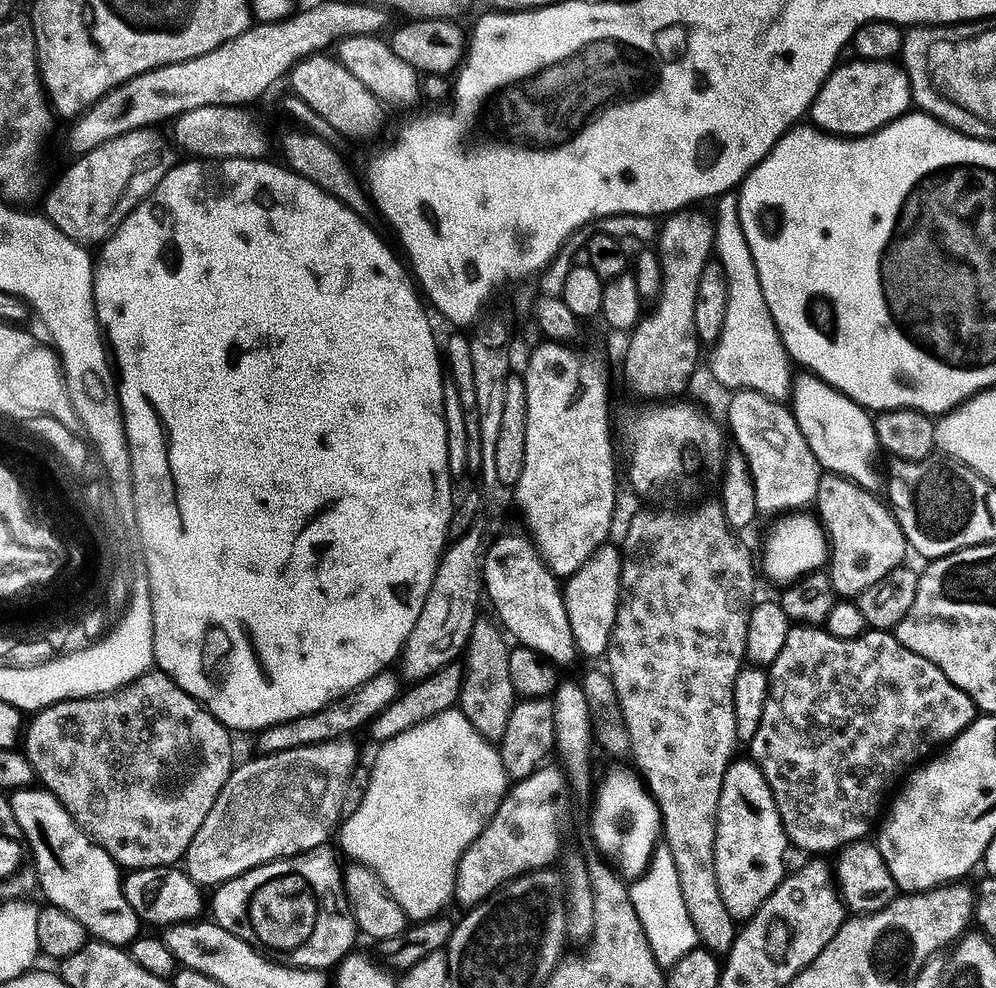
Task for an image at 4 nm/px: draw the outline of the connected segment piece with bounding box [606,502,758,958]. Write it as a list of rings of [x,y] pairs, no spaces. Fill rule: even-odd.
[[[713,502],[713,504],[704,504],[704,505],[702,505],[702,506],[701,506],[701,508],[696,508],[696,509],[694,509],[694,510],[693,510],[693,512],[640,512],[640,513],[638,513],[638,514],[637,514],[637,516],[636,516],[636,517],[634,517],[634,518],[633,518],[633,520],[632,520],[632,521],[630,521],[630,522],[629,522],[629,524],[628,524],[628,533],[626,533],[626,534],[625,534],[625,536],[624,536],[624,544],[623,544],[623,543],[622,543],[622,551],[623,551],[623,554],[624,554],[624,591],[623,591],[623,592],[621,592],[621,594],[620,594],[620,609],[619,609],[619,610],[618,610],[618,618],[617,618],[617,619],[616,619],[616,625],[615,625],[615,626],[614,626],[614,634],[613,634],[613,635],[612,635],[612,641],[611,641],[611,642],[610,642],[610,646],[609,646],[609,647],[608,647],[608,655],[607,655],[607,657],[606,657],[606,663],[608,663],[608,672],[609,672],[609,674],[610,674],[610,675],[612,675],[612,688],[613,688],[613,690],[614,690],[614,691],[616,691],[616,700],[617,700],[617,702],[618,702],[618,703],[620,703],[620,709],[618,709],[618,712],[619,712],[619,715],[620,715],[620,716],[622,716],[622,717],[623,717],[623,722],[624,722],[624,724],[625,724],[625,726],[626,726],[626,727],[627,727],[627,728],[628,728],[628,732],[629,732],[629,742],[630,742],[630,753],[631,753],[631,752],[632,752],[632,756],[633,756],[633,758],[634,758],[634,759],[636,759],[636,764],[635,764],[635,763],[634,763],[634,768],[635,768],[635,771],[636,771],[636,772],[637,772],[637,773],[639,773],[639,775],[640,775],[640,776],[641,776],[641,777],[642,777],[642,779],[643,779],[643,781],[644,781],[644,783],[645,783],[645,785],[646,785],[646,787],[647,787],[647,789],[648,789],[648,791],[649,791],[649,792],[651,792],[651,793],[652,793],[652,796],[653,796],[653,798],[654,798],[654,799],[656,799],[656,804],[657,804],[657,805],[658,805],[658,807],[659,807],[659,808],[660,808],[660,818],[661,818],[661,821],[662,821],[662,840],[663,840],[663,843],[664,843],[664,844],[665,844],[665,845],[666,845],[666,850],[667,850],[667,852],[668,852],[668,853],[669,853],[669,854],[671,854],[671,855],[672,855],[672,857],[673,857],[673,858],[674,858],[674,862],[675,862],[675,863],[676,863],[676,865],[677,865],[677,866],[678,866],[678,882],[679,882],[679,883],[680,883],[680,885],[681,885],[681,886],[682,886],[682,898],[683,898],[683,900],[685,900],[685,902],[686,902],[686,910],[690,910],[690,920],[691,920],[691,921],[692,921],[692,922],[694,922],[694,928],[695,928],[695,930],[696,930],[696,933],[697,933],[697,934],[698,934],[698,936],[699,936],[699,938],[700,938],[700,944],[701,944],[701,945],[703,945],[703,947],[705,947],[705,948],[707,948],[707,949],[708,949],[708,951],[710,951],[710,952],[715,952],[715,953],[716,953],[716,955],[717,955],[717,956],[719,956],[719,957],[721,957],[721,958],[724,958],[724,957],[727,957],[727,954],[728,954],[728,952],[729,952],[729,950],[730,950],[730,949],[731,949],[731,948],[732,948],[732,947],[733,947],[733,946],[734,946],[734,942],[735,942],[735,941],[736,941],[736,938],[737,938],[737,935],[738,935],[738,922],[737,922],[737,920],[736,920],[736,919],[734,919],[734,918],[733,918],[733,917],[732,917],[732,915],[731,915],[731,914],[730,914],[730,910],[726,910],[726,901],[725,901],[725,899],[723,899],[723,898],[722,898],[722,886],[720,886],[720,885],[719,885],[719,884],[718,884],[718,870],[717,870],[717,869],[716,869],[716,831],[717,831],[717,830],[718,830],[718,806],[719,806],[719,805],[720,805],[720,799],[721,799],[721,798],[722,798],[722,786],[723,786],[723,785],[724,785],[724,779],[725,779],[725,778],[726,778],[726,770],[727,770],[727,769],[728,769],[728,767],[729,767],[729,766],[731,766],[731,765],[732,765],[732,762],[733,762],[733,760],[735,760],[735,759],[737,759],[737,756],[738,756],[738,752],[736,752],[736,747],[738,747],[738,743],[739,743],[739,742],[740,742],[740,740],[739,740],[739,738],[738,738],[738,718],[737,718],[737,717],[736,717],[736,715],[735,715],[735,714],[734,714],[734,682],[738,682],[738,674],[739,674],[739,673],[740,673],[740,669],[741,669],[741,668],[743,668],[743,667],[745,667],[745,664],[746,664],[746,657],[747,657],[747,654],[748,654],[748,631],[749,631],[749,630],[750,630],[750,618],[751,618],[751,617],[752,617],[752,609],[753,609],[753,607],[754,607],[754,605],[755,605],[755,604],[756,604],[756,603],[757,603],[757,600],[758,600],[758,597],[756,597],[756,570],[757,570],[757,574],[758,574],[758,568],[757,568],[757,565],[756,565],[756,568],[755,568],[755,566],[754,566],[754,565],[752,565],[752,556],[751,556],[751,554],[750,554],[750,553],[748,553],[748,552],[747,552],[747,550],[746,550],[746,549],[744,549],[744,548],[743,548],[743,546],[742,546],[742,545],[740,545],[740,540],[741,540],[741,537],[740,537],[740,536],[739,536],[739,535],[737,535],[737,533],[735,533],[735,532],[733,532],[733,531],[732,531],[732,527],[730,527],[730,526],[729,526],[729,524],[728,524],[728,523],[727,523],[727,522],[726,522],[726,514],[725,514],[725,513],[724,513],[724,506],[723,506],[723,504],[721,504],[721,503],[719,503],[719,502]]]

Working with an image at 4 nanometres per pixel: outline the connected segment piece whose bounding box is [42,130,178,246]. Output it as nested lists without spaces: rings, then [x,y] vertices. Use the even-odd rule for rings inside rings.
[[[156,130],[131,132],[73,159],[64,177],[49,192],[47,189],[42,214],[77,244],[105,244],[130,213],[158,190],[162,178],[178,163],[177,149],[158,133]]]

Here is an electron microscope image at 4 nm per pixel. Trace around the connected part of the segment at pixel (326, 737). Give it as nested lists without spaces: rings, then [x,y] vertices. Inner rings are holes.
[[[395,671],[379,672],[370,682],[366,682],[358,690],[343,696],[332,704],[327,704],[322,710],[314,714],[306,714],[302,718],[294,718],[290,722],[282,722],[278,726],[268,728],[259,733],[259,751],[265,756],[278,754],[286,750],[302,750],[306,746],[322,746],[326,742],[347,740],[376,721],[386,709],[402,694],[400,680]]]

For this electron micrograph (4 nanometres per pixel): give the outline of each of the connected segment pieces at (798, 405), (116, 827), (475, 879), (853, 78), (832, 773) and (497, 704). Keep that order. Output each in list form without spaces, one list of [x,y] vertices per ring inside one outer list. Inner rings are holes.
[[[811,374],[795,377],[790,407],[796,416],[798,430],[802,430],[810,450],[814,450],[814,458],[818,458],[825,473],[846,478],[868,492],[881,491],[882,476],[880,480],[876,459],[882,456],[882,449],[873,413]]]
[[[153,670],[108,696],[89,696],[86,700],[63,700],[61,704],[39,709],[33,716],[36,717],[33,720],[31,717],[22,737],[22,752],[36,772],[37,781],[47,791],[56,795],[58,802],[66,806],[66,810],[74,818],[74,822],[78,822],[80,829],[95,844],[102,846],[102,850],[106,850],[106,854],[110,854],[110,858],[114,858],[114,862],[120,865],[121,869],[172,868],[187,857],[198,830],[202,830],[202,822],[206,822],[210,810],[214,810],[214,802],[218,802],[218,794],[222,794],[226,782],[232,777],[234,767],[233,733],[225,728],[222,722],[218,722],[218,718],[209,714],[204,705],[198,703],[190,694],[186,694],[186,690],[178,687],[165,672]]]
[[[542,767],[530,778],[517,781],[509,789],[483,834],[460,859],[454,900],[463,909],[476,908],[497,889],[530,871],[545,869],[557,855],[557,858],[561,855],[562,810],[558,806],[564,792],[567,793],[568,783],[559,767],[550,767]]]
[[[854,60],[853,64],[841,63],[833,71],[812,106],[811,123],[831,136],[872,136],[895,120],[901,120],[914,108],[910,78],[899,63],[891,60]]]
[[[796,626],[793,627],[790,638],[786,638],[786,646],[782,646],[782,654],[778,654],[778,658],[770,666],[766,714],[762,714],[762,726],[758,726],[758,734],[754,734],[754,738],[750,741],[750,748],[752,748],[750,758],[760,767],[774,794],[774,802],[784,823],[789,845],[793,849],[801,848],[804,852],[834,854],[848,848],[851,844],[867,841],[871,837],[868,835],[872,832],[868,823],[871,820],[881,819],[882,809],[885,807],[884,795],[892,787],[895,789],[917,765],[927,761],[937,750],[951,744],[957,736],[961,736],[977,718],[978,709],[973,700],[964,691],[958,690],[958,686],[954,686],[954,682],[950,682],[950,678],[946,678],[946,674],[942,674],[942,670],[938,670],[934,662],[903,648],[896,641],[895,635],[869,630],[857,640],[843,640],[828,635],[827,631],[820,626]]]
[[[477,619],[466,649],[466,659],[462,664],[464,685],[460,691],[458,708],[466,714],[470,726],[488,730],[492,724],[491,735],[499,738],[506,734],[506,725],[510,723],[510,714],[514,714],[518,697],[514,682],[510,679],[509,641],[499,623],[491,624],[484,619]]]

